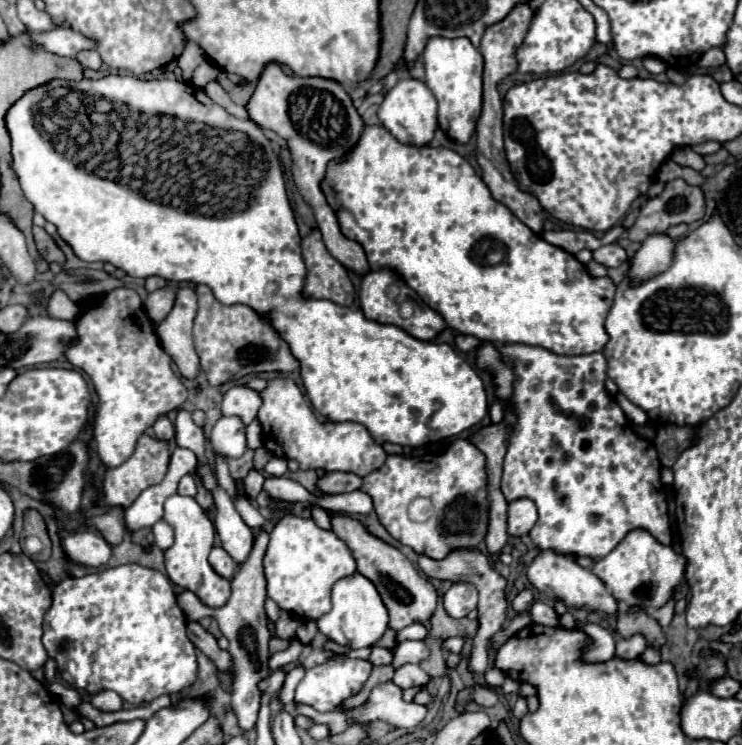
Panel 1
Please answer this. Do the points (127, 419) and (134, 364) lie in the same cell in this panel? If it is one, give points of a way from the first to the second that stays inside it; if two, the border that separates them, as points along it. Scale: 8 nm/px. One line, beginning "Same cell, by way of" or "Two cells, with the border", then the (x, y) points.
Same cell, by way of (124, 390)

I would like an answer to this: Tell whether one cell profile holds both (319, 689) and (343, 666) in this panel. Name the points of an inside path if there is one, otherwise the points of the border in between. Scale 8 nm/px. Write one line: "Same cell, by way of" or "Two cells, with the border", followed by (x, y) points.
Same cell, by way of (330, 677)

